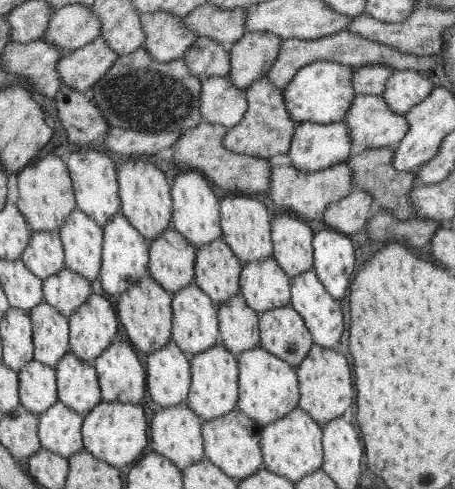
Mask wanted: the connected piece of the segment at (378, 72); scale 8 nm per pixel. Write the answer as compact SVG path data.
M366 65L356 67L353 86L358 94L377 96L384 93L386 82L395 69L389 65Z

